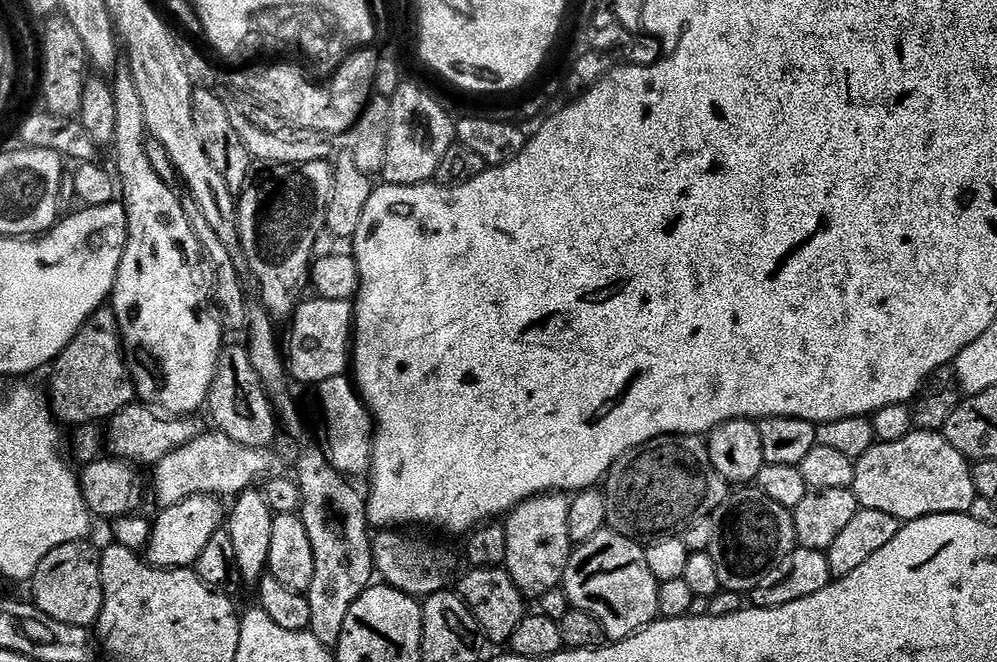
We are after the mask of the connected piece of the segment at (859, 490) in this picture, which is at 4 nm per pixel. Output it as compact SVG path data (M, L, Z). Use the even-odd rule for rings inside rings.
M936 431L933 436L914 436L912 434L912 440L903 439L904 444L895 444L893 440L889 439L884 444L876 442L865 447L860 460L858 456L855 461L856 477L851 486L854 496L864 496L864 500L876 500L876 514L881 508L888 508L885 517L892 512L900 512L900 522L917 520L919 516L933 516L939 512L971 513L976 500L978 501L978 493L972 481L970 461L954 445L948 448L951 443L945 436L941 440L936 440L939 433Z

